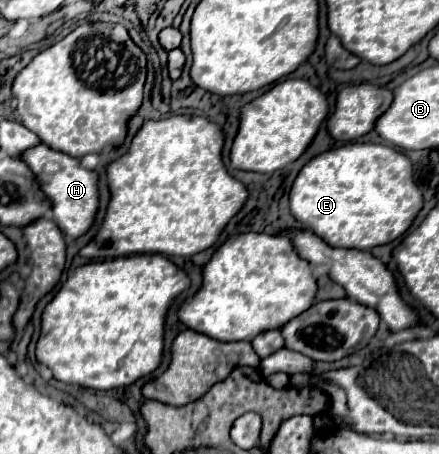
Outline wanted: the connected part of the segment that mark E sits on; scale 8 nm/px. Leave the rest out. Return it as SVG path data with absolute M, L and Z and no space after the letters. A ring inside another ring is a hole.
M347 143L313 157L297 175L291 193L293 217L331 247L373 249L399 239L423 207L423 195L413 183L411 161L387 147L375 143Z

